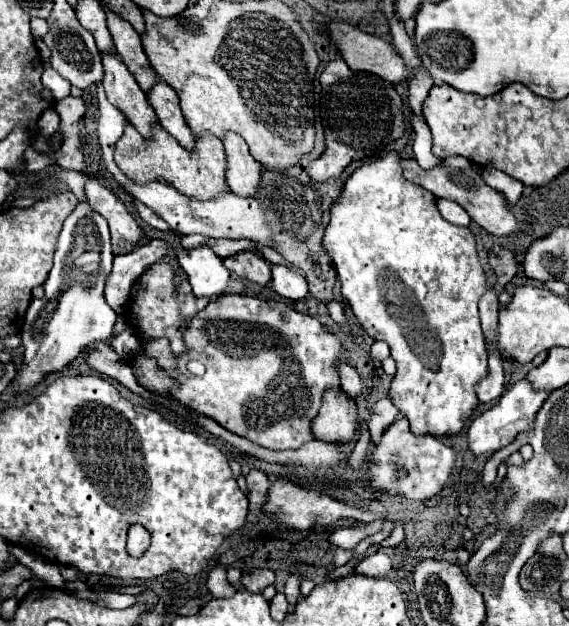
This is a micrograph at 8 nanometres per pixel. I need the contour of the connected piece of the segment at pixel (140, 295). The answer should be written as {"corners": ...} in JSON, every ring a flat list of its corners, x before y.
{"corners":[[165,260,147,266,145,272,133,284,131,298,123,314,129,316,129,322,133,322,133,330,137,332,143,344,149,344,159,338,167,338,173,354,181,356,183,352,187,352,187,344,183,340,187,322,191,320,191,316,201,312,209,304,209,300,195,298,187,280,181,280,179,286,175,286,175,276,177,276,175,268]]}

